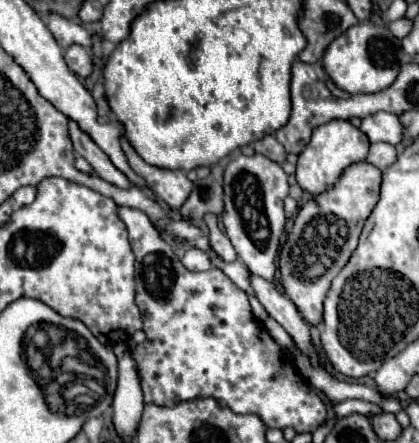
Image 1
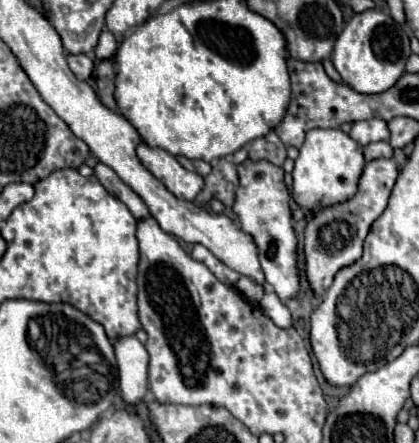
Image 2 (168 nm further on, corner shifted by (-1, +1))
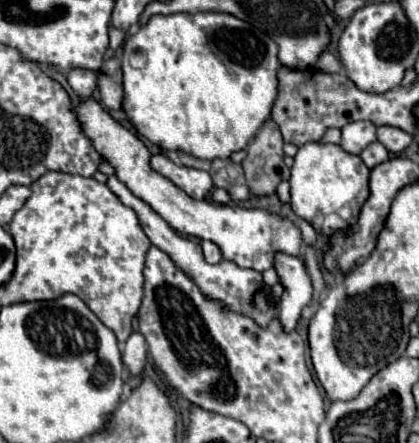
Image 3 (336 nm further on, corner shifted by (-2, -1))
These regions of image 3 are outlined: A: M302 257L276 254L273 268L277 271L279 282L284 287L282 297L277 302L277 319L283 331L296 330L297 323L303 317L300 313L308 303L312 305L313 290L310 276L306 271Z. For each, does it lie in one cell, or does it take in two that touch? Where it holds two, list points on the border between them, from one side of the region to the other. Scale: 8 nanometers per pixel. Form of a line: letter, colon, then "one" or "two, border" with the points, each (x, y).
A: one

